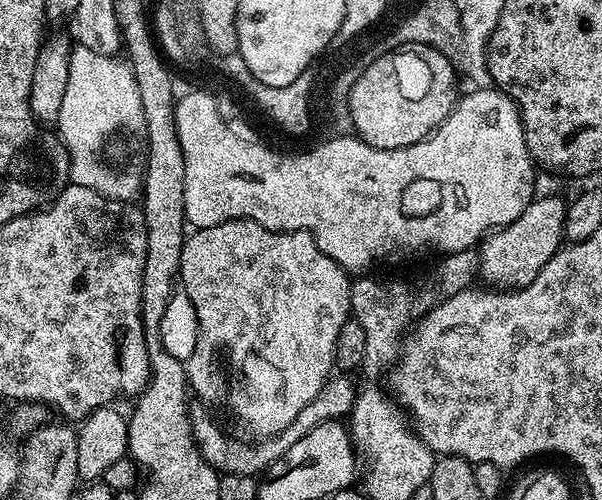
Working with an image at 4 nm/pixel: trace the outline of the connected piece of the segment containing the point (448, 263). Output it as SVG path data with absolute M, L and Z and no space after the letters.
M474 251L453 252L436 260L439 261L416 280L370 280L367 274L352 279L351 316L361 322L367 347L367 353L363 355L362 371L367 371L371 376L379 376L384 371L384 375L398 360L408 329L428 312L432 312L438 304L444 304L450 296L468 287L476 279L479 257Z

